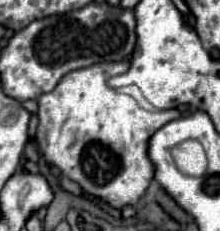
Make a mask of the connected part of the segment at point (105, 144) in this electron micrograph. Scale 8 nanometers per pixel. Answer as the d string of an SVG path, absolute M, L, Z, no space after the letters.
M128 61L124 63L96 63L92 67L84 67L80 71L72 71L60 79L60 83L50 91L38 97L38 131L36 141L44 153L44 157L56 165L68 179L78 183L86 193L100 197L110 207L122 209L126 205L138 203L138 199L146 193L150 181L154 179L154 163L148 157L148 141L150 137L164 127L168 121L178 119L180 111L144 111L132 97L116 93L108 87L108 79L128 71Z

